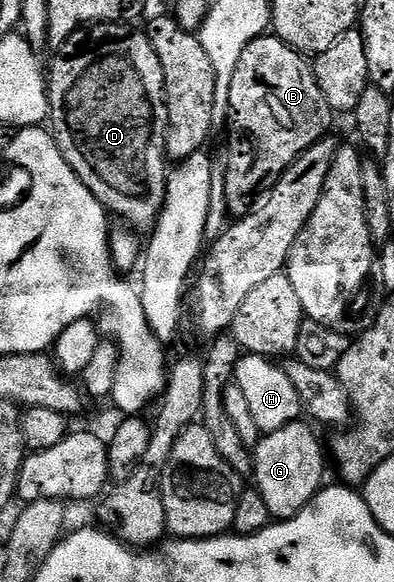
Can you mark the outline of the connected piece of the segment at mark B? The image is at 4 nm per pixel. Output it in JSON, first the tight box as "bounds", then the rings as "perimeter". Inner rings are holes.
{"bounds":[221,35,333,219],"perimeter":[[[274,35],[254,37],[241,51],[233,83],[229,83],[229,111],[227,112],[227,166],[221,169],[225,179],[227,211],[238,219],[251,212],[257,202],[278,181],[279,176],[313,143],[322,141],[332,132],[333,110],[325,99],[315,78],[312,62],[304,54],[285,44]]]}

